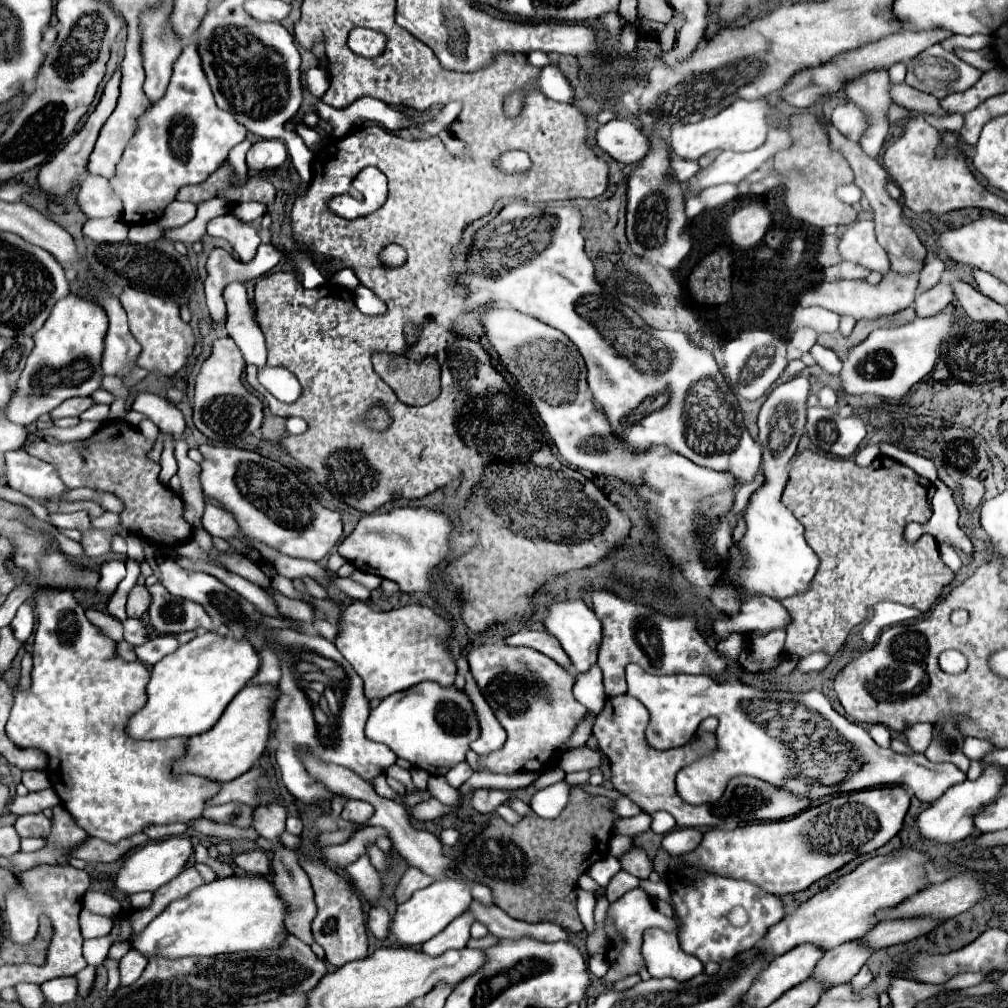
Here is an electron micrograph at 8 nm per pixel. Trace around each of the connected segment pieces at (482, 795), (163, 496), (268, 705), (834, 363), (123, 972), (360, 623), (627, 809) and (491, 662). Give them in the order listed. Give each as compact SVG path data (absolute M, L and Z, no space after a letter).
M476 789L472 795L472 807L478 813L494 813L498 805L504 805L510 801L512 791L504 789Z
M116 421L116 423L108 423L104 425L100 431L96 431L92 437L84 439L84 441L76 441L76 443L46 443L46 441L32 441L32 443L26 443L24 447L30 455L42 459L42 461L48 461L48 463L54 463L58 465L58 473L62 479L70 479L70 487L94 487L98 491L108 491L108 493L114 493L118 495L124 503L126 503L126 509L120 513L122 517L122 525L132 531L132 533L138 533L146 539L150 539L152 543L160 543L162 545L166 543L166 547L172 547L180 541L186 541L190 539L192 535L192 529L190 525L184 521L182 517L182 499L176 497L178 493L174 493L172 489L166 489L160 479L158 479L158 473L160 473L160 465L158 463L152 463L148 459L148 451L152 449L152 445L146 441L146 437L134 429L132 425L126 425L124 421Z
M248 685L246 689L242 689L230 701L230 705L212 729L202 735L190 737L186 755L176 761L174 769L178 773L202 775L218 783L232 781L246 773L262 757L266 743L272 735L272 715L278 695L278 685Z
M816 343L816 345L812 347L812 355L814 355L816 363L818 363L824 371L834 373L834 375L840 373L840 369L842 369L842 361L840 361L840 357L836 355L834 349L828 349L828 347L822 347L822 345Z
M130 949L120 959L120 979L122 979L122 985L126 987L126 985L132 985L134 981L138 981L138 977L146 969L146 965L148 965L148 959L140 951Z
M356 601L344 609L338 625L340 635L334 643L342 657L362 677L366 697L384 699L422 681L434 681L442 687L454 685L456 663L446 647L452 625L432 609L424 605L406 605L392 611L376 611L368 603Z
M620 795L618 799L612 799L612 811L618 815L618 817L634 817L640 813L638 805L634 805L628 797Z
M502 643L472 649L468 653L468 663L484 699L508 733L502 749L480 757L478 767L488 773L504 775L548 769L578 723L588 715L588 709L572 695L576 675L568 669L560 669L558 663L534 649Z

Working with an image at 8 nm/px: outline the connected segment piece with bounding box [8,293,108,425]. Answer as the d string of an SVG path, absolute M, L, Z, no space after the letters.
M68 293L54 305L44 327L34 335L34 349L8 405L8 419L32 425L42 413L50 413L70 397L88 397L102 387L102 349L108 329L104 309L76 293Z

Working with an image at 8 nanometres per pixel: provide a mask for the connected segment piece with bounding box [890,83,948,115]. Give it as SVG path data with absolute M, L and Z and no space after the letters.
M898 83L898 85L892 85L892 101L896 101L898 105L906 107L906 109L912 109L912 111L928 111L932 115L948 115L942 107L940 107L940 101L936 97L930 97L928 93L922 93L922 91L916 91L914 87L906 85L906 83Z

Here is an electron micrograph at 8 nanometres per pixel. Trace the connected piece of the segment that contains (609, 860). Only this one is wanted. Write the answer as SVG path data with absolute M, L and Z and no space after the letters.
M608 855L608 857L596 861L586 873L588 873L594 881L600 881L600 883L606 885L606 881L610 881L618 871L620 871L620 863L618 863L618 859L612 857L612 855Z

